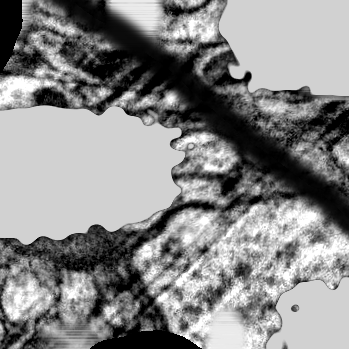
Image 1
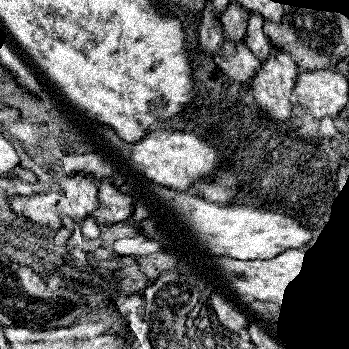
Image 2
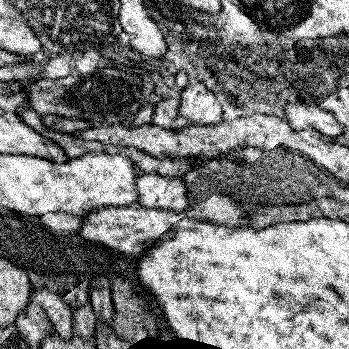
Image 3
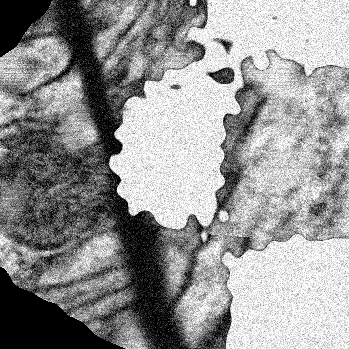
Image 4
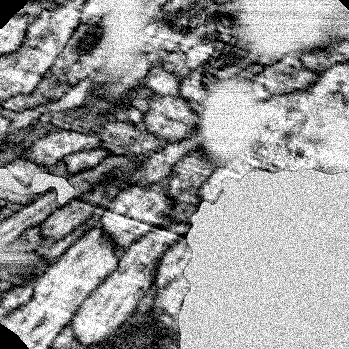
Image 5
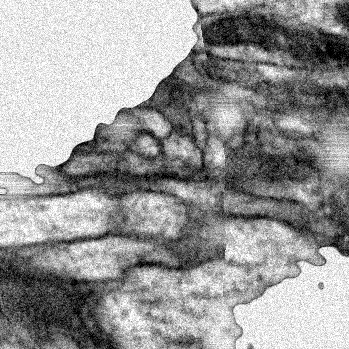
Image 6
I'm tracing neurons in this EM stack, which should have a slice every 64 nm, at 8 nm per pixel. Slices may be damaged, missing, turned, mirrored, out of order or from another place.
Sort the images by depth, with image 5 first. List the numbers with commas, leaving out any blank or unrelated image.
5, 4, 6, 1, 2, 3

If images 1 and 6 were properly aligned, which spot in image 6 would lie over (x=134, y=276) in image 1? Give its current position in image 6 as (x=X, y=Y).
(x=113, y=328)

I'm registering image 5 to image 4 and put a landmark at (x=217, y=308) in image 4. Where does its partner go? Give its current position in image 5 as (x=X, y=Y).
(x=126, y=302)

